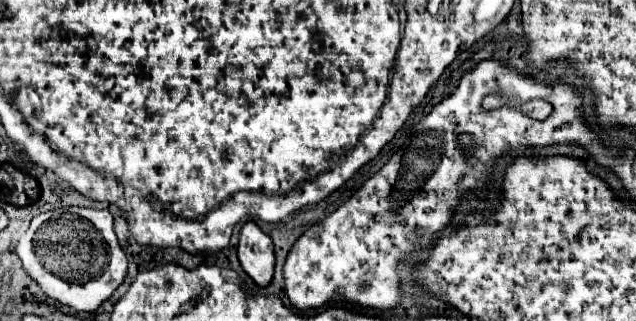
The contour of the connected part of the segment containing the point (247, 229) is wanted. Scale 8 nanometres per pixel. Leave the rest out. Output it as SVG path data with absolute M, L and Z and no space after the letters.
M252 220L240 230L238 260L244 272L258 284L268 286L274 274L274 246L268 234L264 234Z

